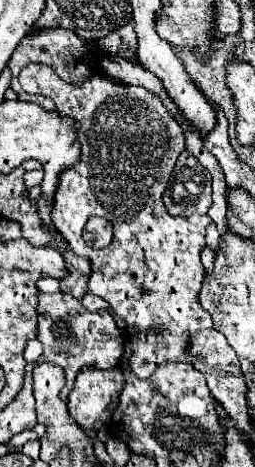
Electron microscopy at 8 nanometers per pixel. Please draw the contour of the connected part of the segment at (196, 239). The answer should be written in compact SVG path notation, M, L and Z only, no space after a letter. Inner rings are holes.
M29 64L27 68L23 68L23 72L19 74L19 82L25 92L29 94L41 94L41 96L47 96L55 102L57 106L57 114L63 116L63 118L73 118L77 124L77 140L81 144L81 158L79 162L75 162L71 168L63 170L59 174L59 184L57 184L57 192L53 196L53 212L51 212L51 220L53 220L53 226L67 238L71 250L79 256L85 256L91 260L91 266L93 266L93 274L91 274L91 280L89 280L89 292L91 294L97 294L101 296L103 300L107 300L111 304L111 308L135 330L139 330L141 334L131 334L125 338L125 352L123 352L123 360L121 360L121 368L131 368L135 372L135 376L151 376L155 372L157 366L165 364L165 362L189 362L189 356L185 352L187 348L187 340L189 340L189 334L191 332L197 332L197 330L203 330L203 328L211 328L213 322L211 322L211 316L201 308L199 304L199 290L201 290L201 282L205 278L205 270L203 270L203 264L201 264L201 252L203 248L207 246L205 242L205 234L207 234L207 226L211 224L209 216L203 216L203 214L191 214L191 216L169 216L165 204L163 204L163 192L167 188L167 182L169 182L169 176L175 168L175 162L177 162L177 156L185 150L185 134L181 130L181 126L175 122L175 118L167 112L167 108L163 106L163 102L159 100L157 94L141 88L141 86L123 86L123 84L111 84L105 76L93 76L91 80L85 82L85 86L71 86L71 84L65 84L63 80L59 80L59 76L55 76L55 72L51 72L51 68L43 68L43 64ZM89 216L101 216L105 220L109 220L113 224L113 242L103 248L103 250L95 250L91 246L87 246L83 240L81 240L81 232L89 220ZM153 330L163 330L159 334L155 334Z

